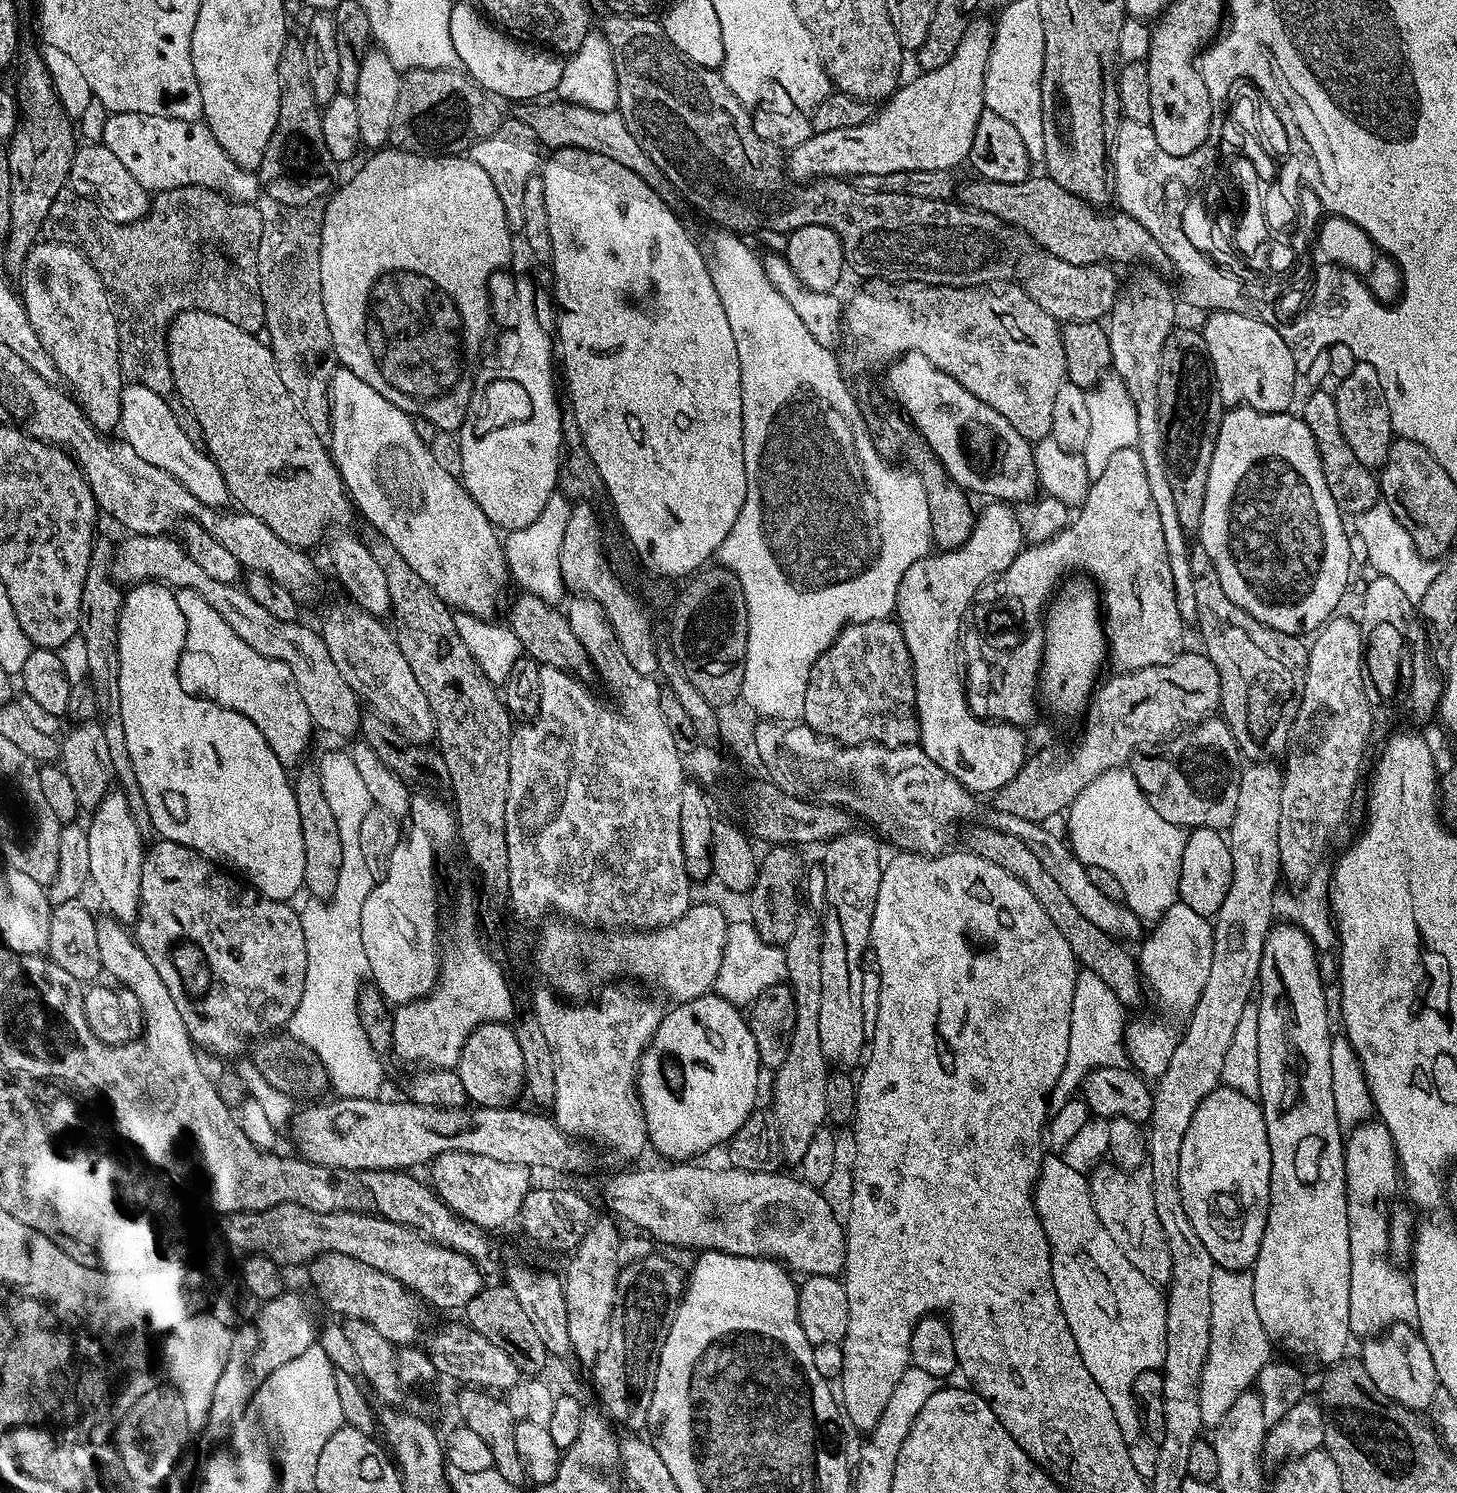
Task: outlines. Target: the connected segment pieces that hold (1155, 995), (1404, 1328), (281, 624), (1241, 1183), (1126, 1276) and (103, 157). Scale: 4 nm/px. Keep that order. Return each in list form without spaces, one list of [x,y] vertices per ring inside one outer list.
[[[1181,902],[1163,912],[1151,928],[1152,933],[1145,938],[1144,945],[1140,948],[1140,956],[1138,955],[1139,979],[1145,989],[1148,987],[1152,991],[1152,1000],[1156,1003],[1164,1024],[1151,1024],[1148,1020],[1136,1020],[1132,1024],[1131,1021],[1125,1027],[1123,1042],[1127,1063],[1148,1082],[1155,1081],[1171,1069],[1173,1059],[1177,1055],[1176,1047],[1181,1047],[1185,1025],[1191,1020],[1195,1004],[1206,986],[1207,978],[1210,977],[1211,959],[1214,958],[1213,925],[1209,917],[1194,913],[1189,906]]]
[[[1397,1322],[1378,1335],[1369,1337],[1363,1344],[1360,1364],[1375,1388],[1397,1404],[1411,1409],[1429,1409],[1433,1394],[1438,1387],[1437,1371],[1430,1357],[1429,1347],[1420,1337],[1419,1331],[1411,1323]]]
[[[225,584],[222,592],[222,611],[226,624],[256,652],[275,661],[280,660],[288,666],[293,687],[302,695],[301,705],[313,725],[319,731],[322,729],[342,738],[348,738],[352,734],[354,736],[359,729],[362,715],[362,707],[360,708],[357,700],[359,697],[336,670],[321,637],[315,631],[313,633],[308,628],[298,626],[299,624],[289,626],[287,621],[275,618],[274,614],[250,598],[247,589],[239,585]]]
[[[1218,1086],[1196,1107],[1182,1138],[1184,1172],[1204,1188],[1228,1188],[1225,1197],[1264,1196],[1270,1192],[1270,1142],[1261,1109],[1230,1086]]]
[[[1084,1175],[1076,1180],[1076,1188],[1052,1188],[1052,1192],[1060,1192],[1064,1196],[1064,1204],[1056,1200],[1056,1208],[1064,1208],[1064,1212],[1052,1212],[1052,1228],[1060,1228],[1060,1232],[1076,1232],[1076,1240],[1080,1240],[1080,1272],[1072,1272],[1072,1276],[1052,1276],[1058,1294],[1058,1302],[1062,1314],[1066,1318],[1066,1326],[1078,1346],[1078,1354],[1090,1370],[1090,1378],[1098,1382],[1098,1390],[1106,1394],[1110,1402],[1114,1418],[1122,1438],[1127,1442],[1139,1440],[1142,1436],[1142,1421],[1136,1407],[1136,1399],[1132,1393],[1134,1378],[1138,1374],[1159,1369],[1166,1354],[1166,1318],[1168,1306],[1158,1293],[1157,1285],[1146,1279],[1130,1264],[1126,1254],[1114,1244],[1109,1235],[1100,1232],[1102,1227],[1092,1203],[1090,1180]]]
[[[103,143],[81,145],[74,153],[70,168],[69,183],[75,192],[97,204],[104,216],[116,224],[131,224],[148,212],[151,207],[150,194],[126,166],[122,165]]]

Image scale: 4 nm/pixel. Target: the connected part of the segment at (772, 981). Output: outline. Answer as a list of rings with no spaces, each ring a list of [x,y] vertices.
[[[733,923],[725,934],[725,948],[721,966],[718,967],[714,992],[726,1002],[737,1006],[748,1006],[759,998],[762,990],[781,983],[787,974],[783,947],[762,939],[751,923],[736,925]]]

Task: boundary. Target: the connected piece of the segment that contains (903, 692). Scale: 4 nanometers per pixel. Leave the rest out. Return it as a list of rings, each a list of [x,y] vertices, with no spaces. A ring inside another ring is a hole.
[[[895,619],[871,620],[845,626],[835,642],[815,660],[806,686],[806,703],[803,707],[803,723],[829,740],[856,747],[866,741],[882,743],[888,748],[913,745],[919,739],[916,718],[916,683],[912,677],[912,660],[899,623]],[[874,688],[882,702],[874,701]]]

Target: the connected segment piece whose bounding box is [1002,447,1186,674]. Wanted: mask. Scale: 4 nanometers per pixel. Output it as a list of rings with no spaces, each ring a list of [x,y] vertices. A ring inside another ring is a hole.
[[[1139,447],[1123,448],[1110,454],[1110,462],[1091,481],[1088,496],[1078,508],[1081,518],[1088,521],[1073,519],[1049,540],[1025,547],[1008,564],[1012,572],[1005,568],[1002,572],[1002,583],[1018,602],[1019,620],[1030,622],[1034,614],[1036,632],[1042,628],[1046,601],[1061,581],[1075,568],[1090,578],[1102,601],[1106,656],[1120,674],[1172,663],[1182,651],[1186,629],[1175,601],[1170,541],[1164,533],[1161,505],[1148,489],[1140,451]]]

